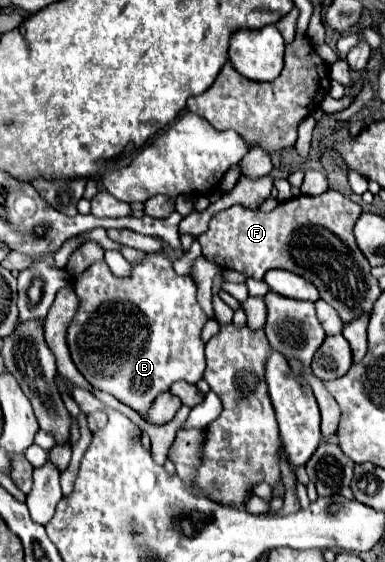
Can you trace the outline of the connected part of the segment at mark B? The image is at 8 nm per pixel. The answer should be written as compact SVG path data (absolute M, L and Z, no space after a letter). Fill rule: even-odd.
M146 254L144 262L132 266L132 276L116 278L106 262L96 262L76 278L74 292L78 294L80 308L68 328L68 346L76 368L94 388L112 394L144 418L154 398L168 390L168 384L178 380L196 384L202 378L206 360L200 332L206 316L196 302L194 280L178 276L166 254Z

